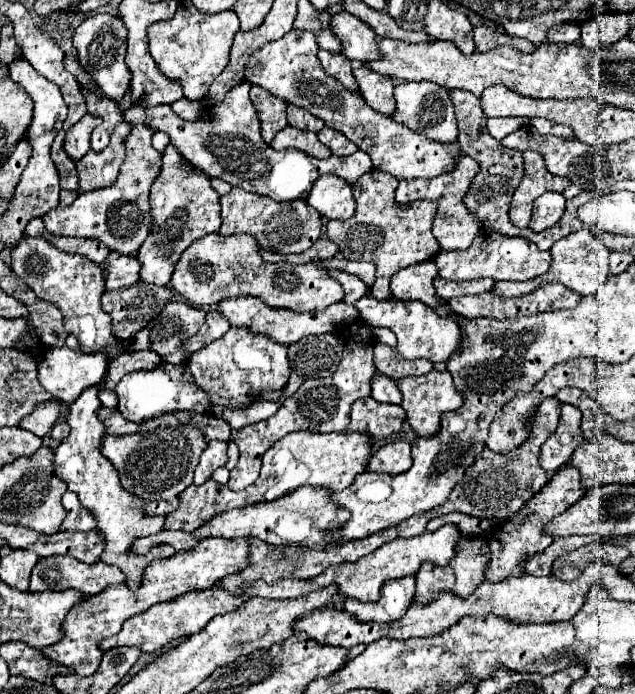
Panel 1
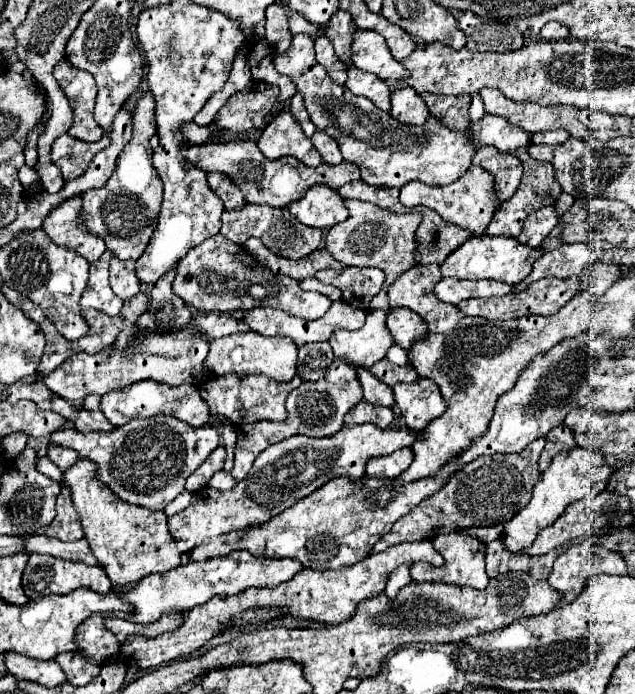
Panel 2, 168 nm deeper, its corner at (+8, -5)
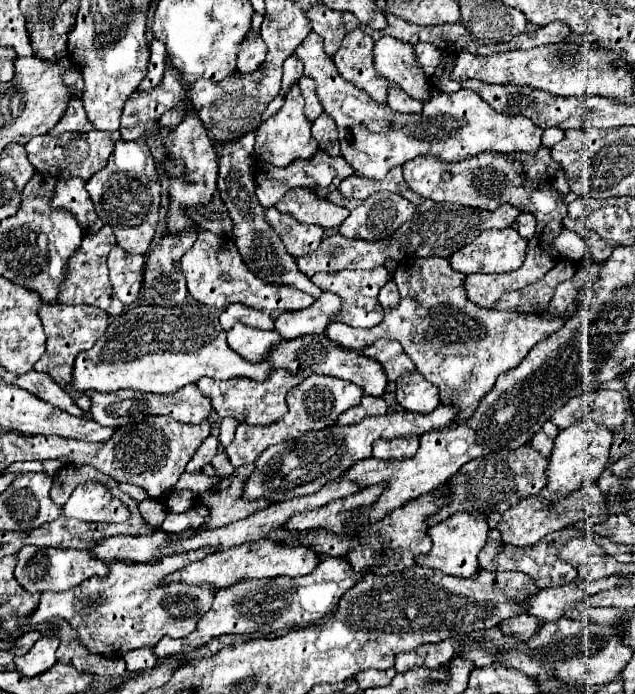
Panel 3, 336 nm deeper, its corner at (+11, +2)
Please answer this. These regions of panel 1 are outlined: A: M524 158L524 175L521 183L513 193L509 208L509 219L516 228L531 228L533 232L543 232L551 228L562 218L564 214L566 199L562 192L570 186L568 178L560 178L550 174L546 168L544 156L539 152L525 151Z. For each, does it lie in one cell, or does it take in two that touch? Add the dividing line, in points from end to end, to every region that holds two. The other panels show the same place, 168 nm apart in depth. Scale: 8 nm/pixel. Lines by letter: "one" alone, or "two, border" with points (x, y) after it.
A: two, border (561, 193), (557, 191), (546, 191), (543, 193), (532, 205), (528, 226)

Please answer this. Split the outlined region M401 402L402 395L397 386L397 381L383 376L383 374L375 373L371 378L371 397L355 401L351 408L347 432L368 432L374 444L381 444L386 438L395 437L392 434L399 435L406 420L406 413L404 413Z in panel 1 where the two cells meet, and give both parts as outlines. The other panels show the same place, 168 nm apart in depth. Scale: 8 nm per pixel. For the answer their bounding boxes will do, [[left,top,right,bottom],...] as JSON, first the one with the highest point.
[[371,373,402,405],[347,397,406,444]]

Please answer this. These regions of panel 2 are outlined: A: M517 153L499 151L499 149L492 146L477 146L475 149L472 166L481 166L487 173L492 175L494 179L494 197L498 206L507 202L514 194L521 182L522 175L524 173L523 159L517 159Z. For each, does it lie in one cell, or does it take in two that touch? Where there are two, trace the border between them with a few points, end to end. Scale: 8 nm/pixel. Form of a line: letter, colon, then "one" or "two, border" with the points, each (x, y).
A: one

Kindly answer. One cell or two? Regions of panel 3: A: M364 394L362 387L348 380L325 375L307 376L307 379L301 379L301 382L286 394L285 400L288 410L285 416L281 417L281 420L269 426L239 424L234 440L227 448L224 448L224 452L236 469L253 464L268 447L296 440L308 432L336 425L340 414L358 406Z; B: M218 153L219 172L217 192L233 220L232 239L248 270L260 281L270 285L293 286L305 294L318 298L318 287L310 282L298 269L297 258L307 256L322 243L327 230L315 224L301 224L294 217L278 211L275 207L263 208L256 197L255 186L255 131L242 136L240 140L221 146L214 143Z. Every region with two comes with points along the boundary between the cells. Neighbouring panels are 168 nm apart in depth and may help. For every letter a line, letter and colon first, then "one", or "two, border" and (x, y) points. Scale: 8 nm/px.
A: one
B: two, border (265, 209), (265, 219), (279, 235), (285, 249), (296, 258)

